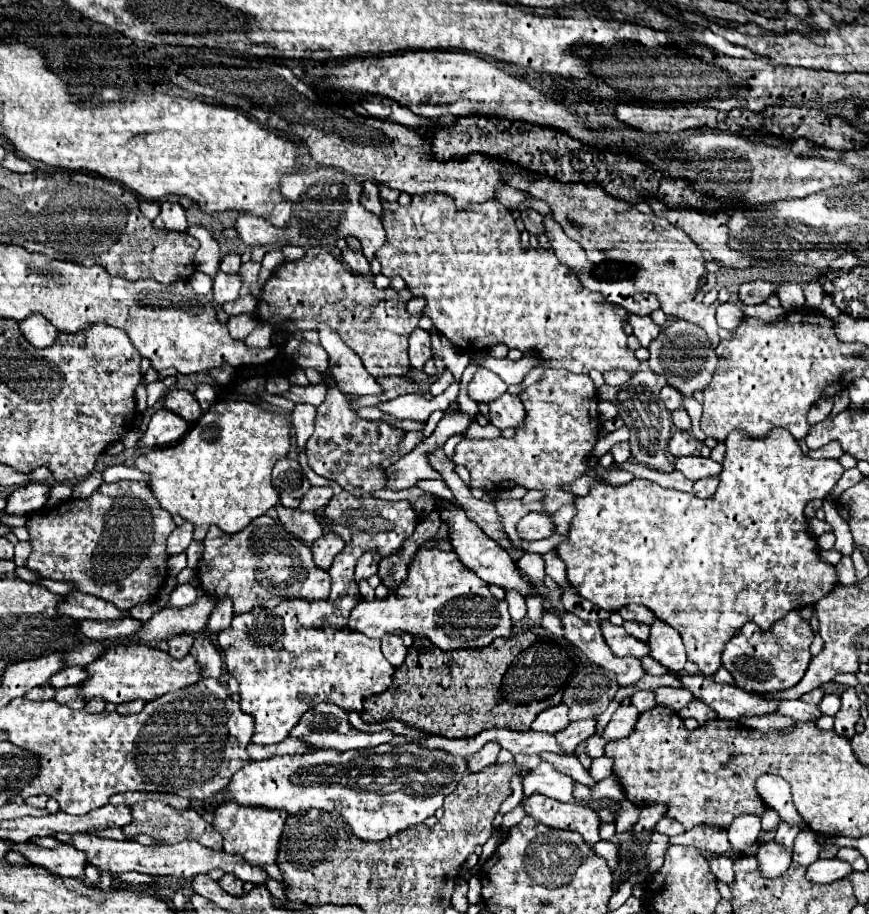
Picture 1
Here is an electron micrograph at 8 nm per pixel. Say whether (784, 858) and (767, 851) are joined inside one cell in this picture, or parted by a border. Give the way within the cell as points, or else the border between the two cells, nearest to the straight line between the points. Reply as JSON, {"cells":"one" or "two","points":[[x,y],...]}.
{"cells":"one","points":[[774,857]]}

